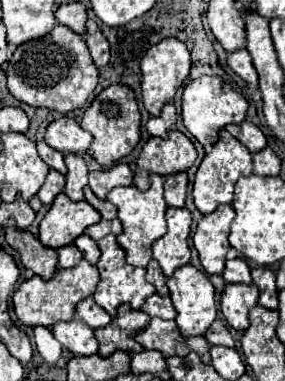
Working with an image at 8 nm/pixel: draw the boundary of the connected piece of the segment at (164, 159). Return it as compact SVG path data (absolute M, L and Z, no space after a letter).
M169 131L165 139L151 137L137 159L135 169L135 187L147 189L149 187L149 175L169 175L187 171L197 159L197 151L191 143L191 139L181 131Z

